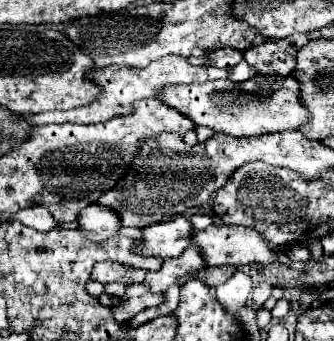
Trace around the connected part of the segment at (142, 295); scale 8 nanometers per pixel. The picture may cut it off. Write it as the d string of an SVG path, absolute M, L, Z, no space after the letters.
M134 283L134 285L126 285L124 295L120 295L120 301L116 305L110 305L110 309L112 309L114 321L122 325L122 323L130 321L142 309L160 305L160 301L162 301L160 293L150 293L150 291L146 291L144 285Z

